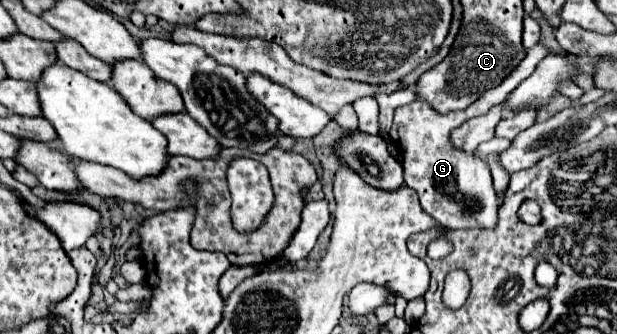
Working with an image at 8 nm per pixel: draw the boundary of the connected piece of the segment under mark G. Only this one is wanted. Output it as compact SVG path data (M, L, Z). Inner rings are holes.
M535 45L533 49L529 49L519 67L515 67L513 73L504 79L499 87L487 89L487 93L483 93L473 105L469 105L463 111L443 115L431 109L425 101L415 101L395 111L389 137L397 143L403 155L405 183L419 195L423 211L429 213L435 221L441 221L441 225L449 229L493 229L497 225L497 195L493 189L491 171L483 159L457 149L451 143L451 131L471 117L485 115L495 103L505 101L505 97L523 81L521 77L527 79L545 55L547 49L543 45Z

